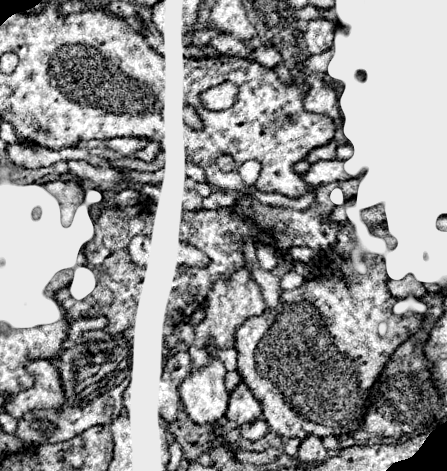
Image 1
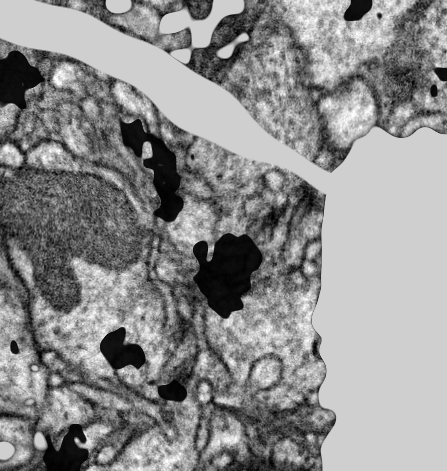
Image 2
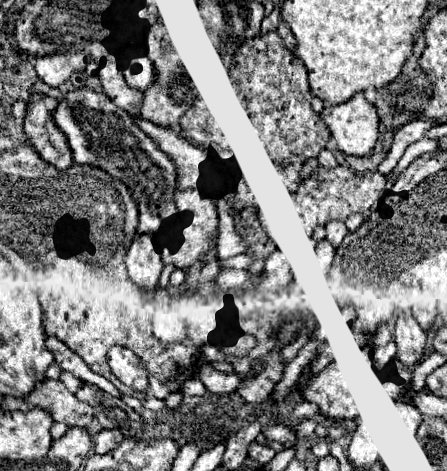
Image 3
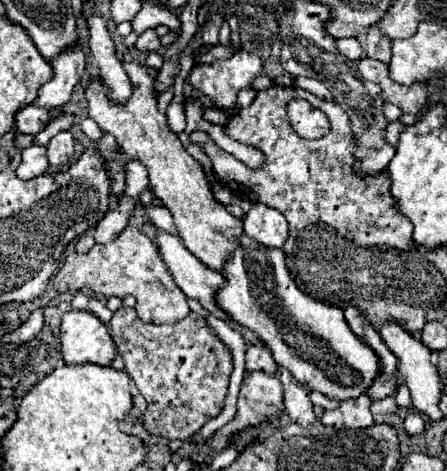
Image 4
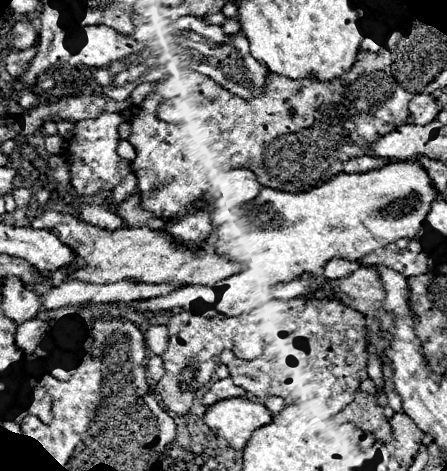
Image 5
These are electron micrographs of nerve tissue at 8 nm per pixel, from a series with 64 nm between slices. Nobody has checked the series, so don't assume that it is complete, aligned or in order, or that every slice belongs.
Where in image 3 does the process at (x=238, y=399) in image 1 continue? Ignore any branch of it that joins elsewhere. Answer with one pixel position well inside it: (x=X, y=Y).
(x=50, y=143)

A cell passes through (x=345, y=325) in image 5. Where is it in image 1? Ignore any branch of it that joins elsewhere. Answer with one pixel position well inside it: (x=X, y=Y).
(x=112, y=283)

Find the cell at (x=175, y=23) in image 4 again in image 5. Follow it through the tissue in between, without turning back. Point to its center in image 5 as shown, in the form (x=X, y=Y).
(x=0, y=178)

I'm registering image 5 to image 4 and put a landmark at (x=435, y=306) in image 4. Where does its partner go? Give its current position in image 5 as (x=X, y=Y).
(x=396, y=91)

